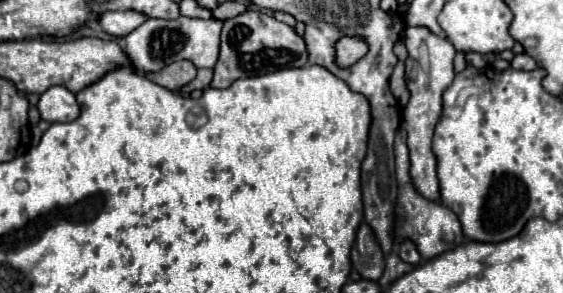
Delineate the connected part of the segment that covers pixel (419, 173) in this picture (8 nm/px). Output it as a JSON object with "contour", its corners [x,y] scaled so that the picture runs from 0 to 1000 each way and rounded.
{"contour":[[[721,92],[714,140],[725,167],[718,229],[721,229],[721,290],[728,311],[728,345],[714,386],[714,433],[725,447],[728,604],[746,666],[774,686],[782,659],[774,611],[774,536],[767,522],[767,454],[785,386],[785,311],[803,283],[810,256],[803,222],[810,167],[796,133],[764,113],[764,99],[757,92]]]}

